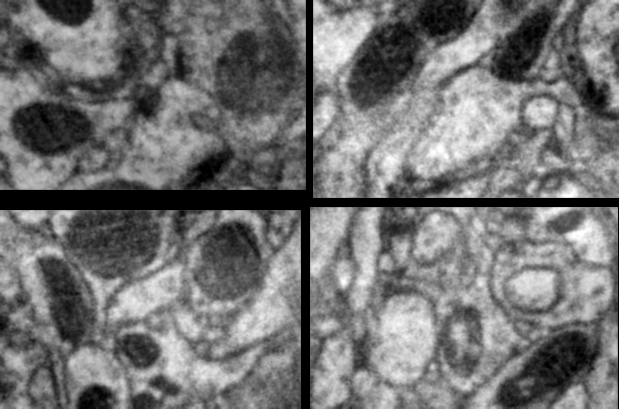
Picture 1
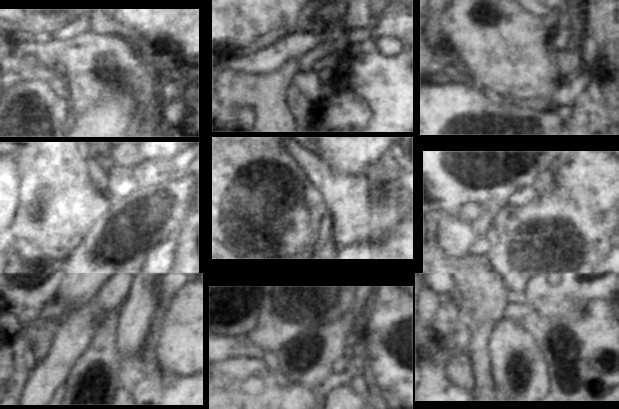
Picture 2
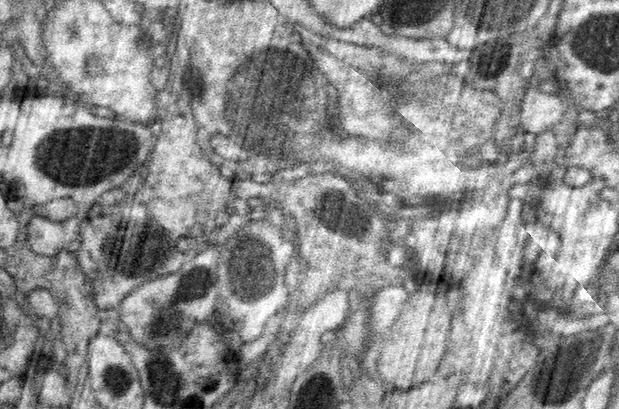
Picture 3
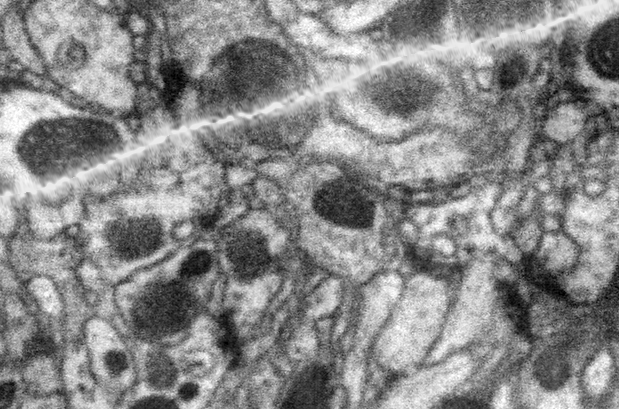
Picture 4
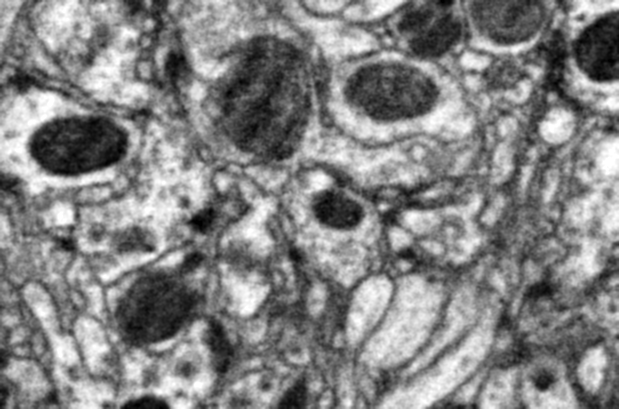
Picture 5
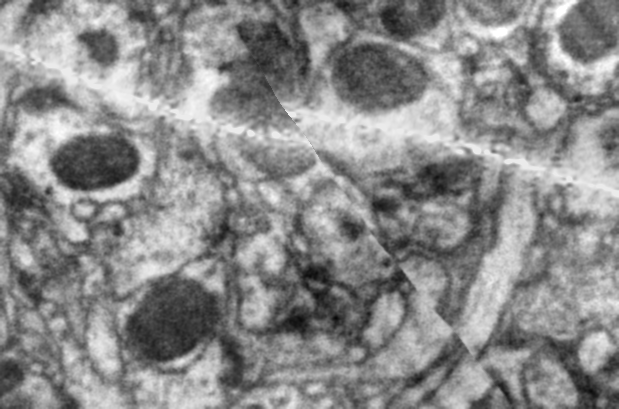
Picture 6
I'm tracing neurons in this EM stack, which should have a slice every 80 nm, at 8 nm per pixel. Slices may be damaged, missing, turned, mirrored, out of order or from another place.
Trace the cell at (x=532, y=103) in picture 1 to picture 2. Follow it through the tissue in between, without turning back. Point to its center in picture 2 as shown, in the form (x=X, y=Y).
(x=344, y=405)

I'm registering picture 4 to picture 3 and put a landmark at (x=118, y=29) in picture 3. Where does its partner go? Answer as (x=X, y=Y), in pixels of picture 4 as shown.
(x=97, y=20)

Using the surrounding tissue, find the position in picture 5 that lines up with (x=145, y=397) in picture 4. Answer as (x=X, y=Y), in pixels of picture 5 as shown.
(x=136, y=400)

